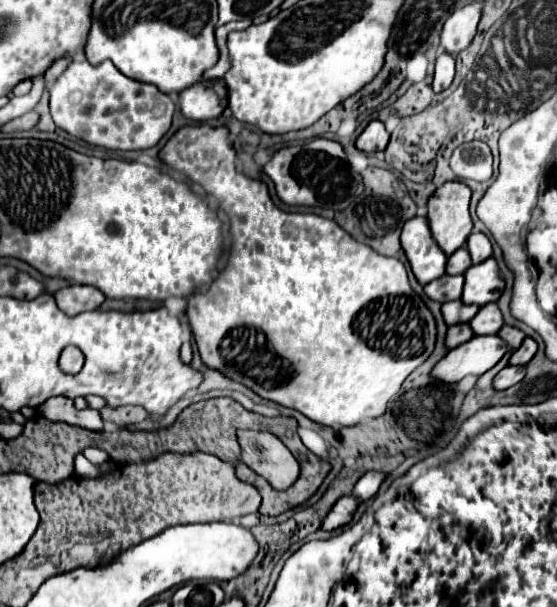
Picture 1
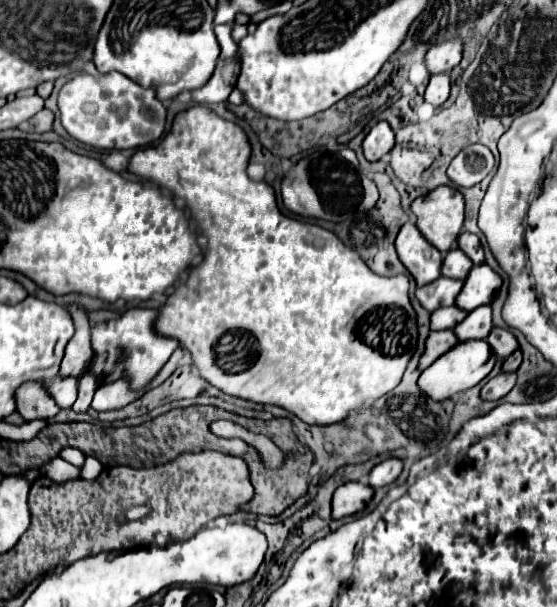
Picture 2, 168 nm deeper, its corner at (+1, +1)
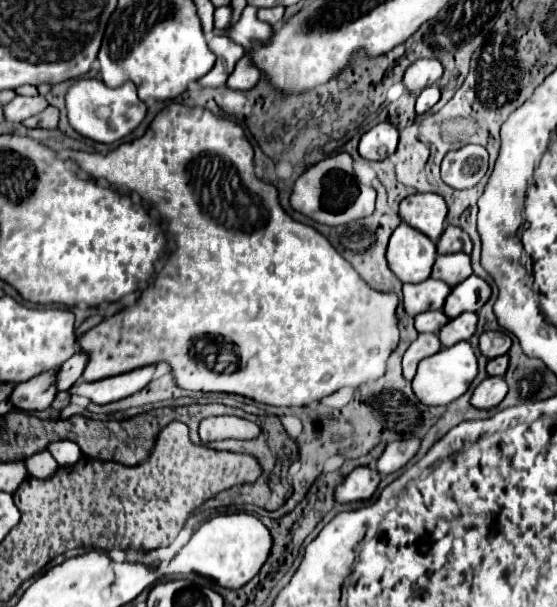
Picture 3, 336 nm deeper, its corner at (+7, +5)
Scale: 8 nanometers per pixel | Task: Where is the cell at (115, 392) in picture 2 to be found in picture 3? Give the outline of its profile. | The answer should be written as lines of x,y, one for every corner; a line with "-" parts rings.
144,366
144,368
136,368
132,372
126,372
126,374
96,380
96,382
78,380
68,392
74,396
86,396
94,404
110,404
110,402
122,400
122,398
132,396
134,392
142,390
152,380
154,368
156,366

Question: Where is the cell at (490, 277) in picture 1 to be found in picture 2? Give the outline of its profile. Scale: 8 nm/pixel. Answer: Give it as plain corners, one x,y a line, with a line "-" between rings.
488,264
472,266
468,278
464,280
464,288
456,298
456,306
466,312
472,312
482,304
490,304
500,286
502,278

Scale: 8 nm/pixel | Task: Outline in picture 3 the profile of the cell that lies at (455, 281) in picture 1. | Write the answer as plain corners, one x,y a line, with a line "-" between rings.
428,278
420,284
404,284
402,292
402,304
406,314
416,316
426,310
440,310
444,306
446,296
450,294
450,286
442,280

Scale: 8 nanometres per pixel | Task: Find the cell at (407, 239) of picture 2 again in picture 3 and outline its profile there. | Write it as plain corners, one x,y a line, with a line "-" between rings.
402,222
390,238
386,258
400,282
424,282
436,260
436,244

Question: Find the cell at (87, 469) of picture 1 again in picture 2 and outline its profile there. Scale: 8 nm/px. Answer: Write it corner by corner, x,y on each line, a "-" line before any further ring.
64,448
62,452
60,452
60,458
64,458
66,462
70,462
70,464
74,464
76,468
80,468
82,464
84,464
84,454
78,450
78,448

